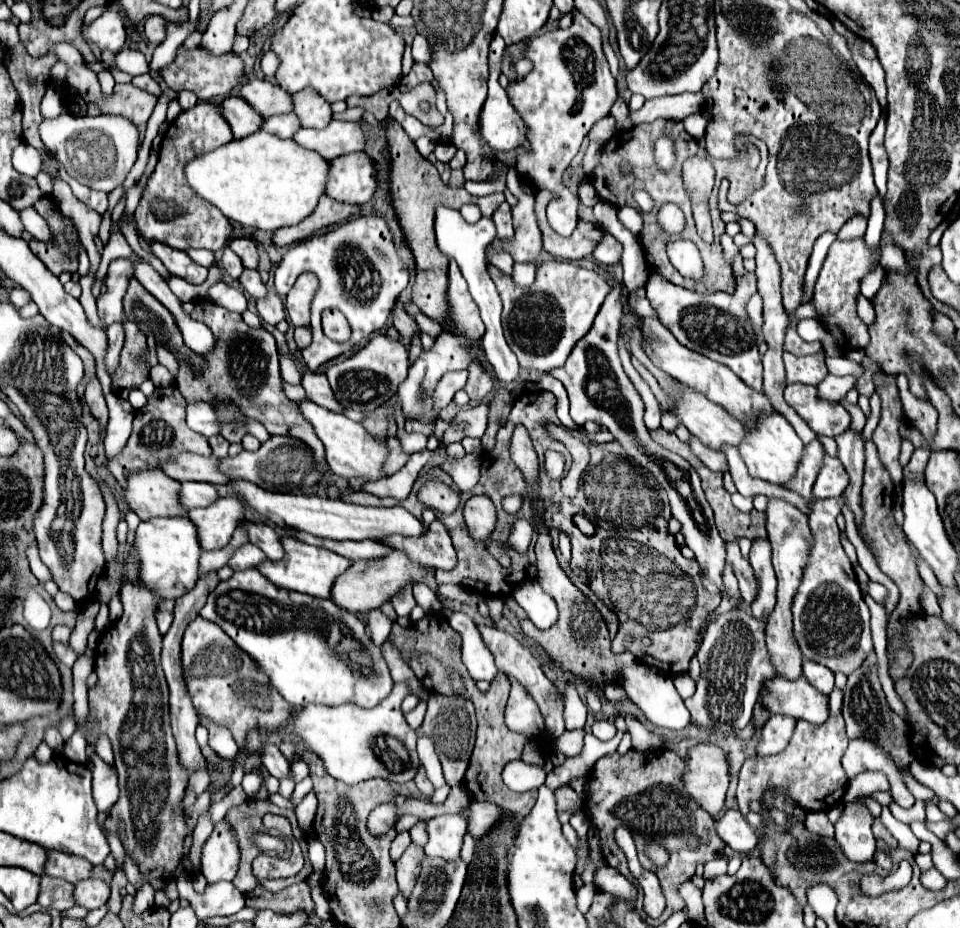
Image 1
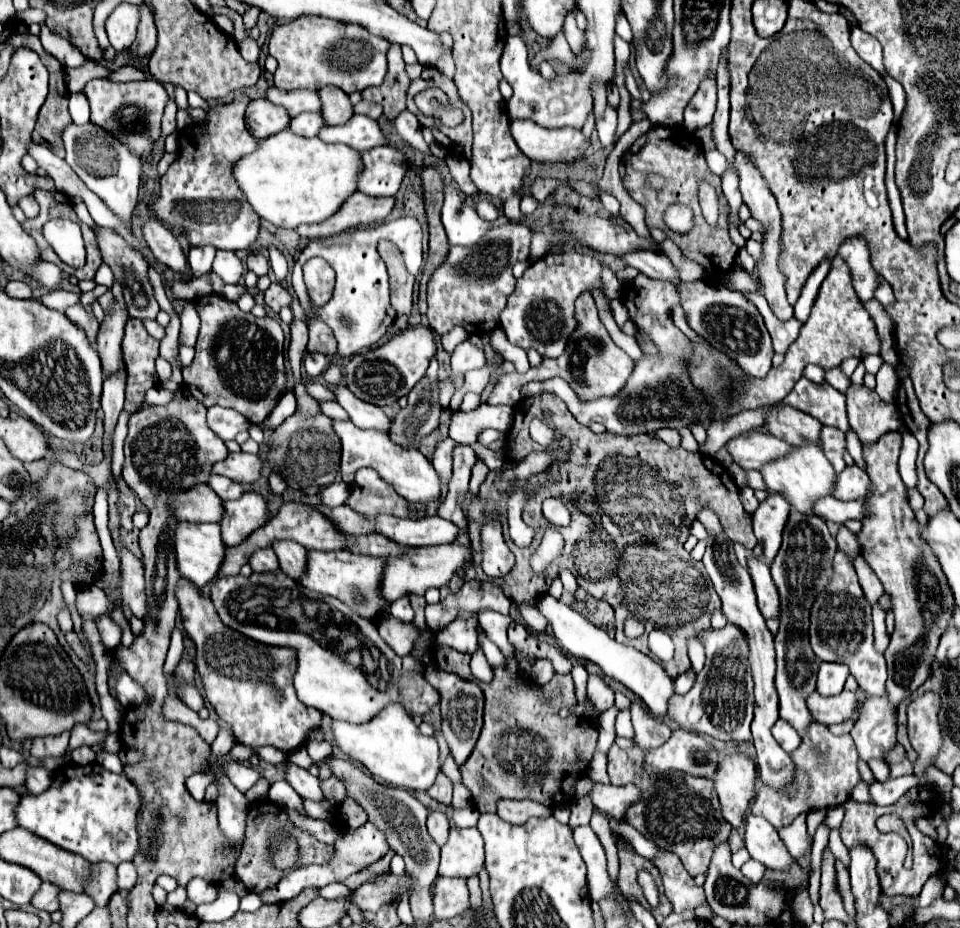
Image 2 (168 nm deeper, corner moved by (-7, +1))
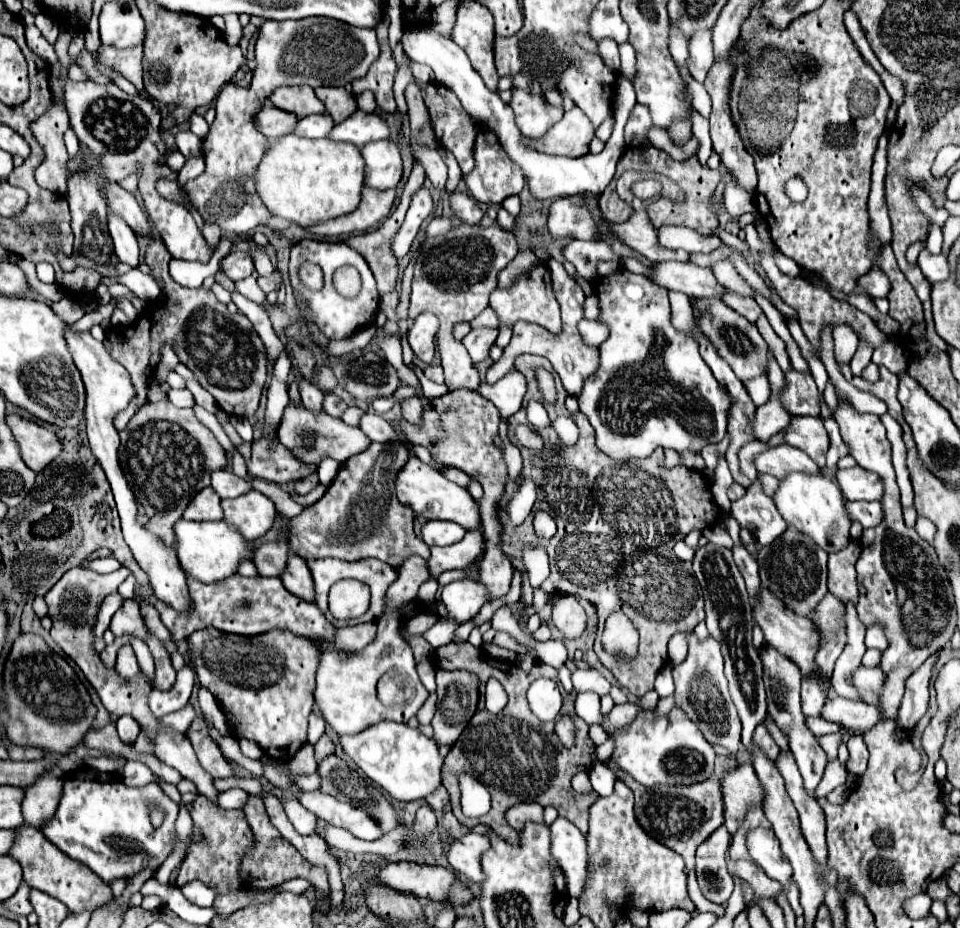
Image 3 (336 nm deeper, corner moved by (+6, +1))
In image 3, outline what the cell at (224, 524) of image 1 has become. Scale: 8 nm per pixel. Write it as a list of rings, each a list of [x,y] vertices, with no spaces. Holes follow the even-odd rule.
[[[258,490],[232,500],[222,500],[222,508],[224,520],[238,526],[242,536],[246,536],[246,540],[250,542],[262,538],[272,528],[276,518],[274,502]]]

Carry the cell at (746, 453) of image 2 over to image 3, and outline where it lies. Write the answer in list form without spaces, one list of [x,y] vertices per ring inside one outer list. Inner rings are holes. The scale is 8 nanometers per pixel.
[[[782,444],[776,448],[770,448],[754,458],[756,470],[764,474],[772,474],[778,480],[784,478],[790,472],[806,472],[806,474],[818,474],[818,466],[814,460],[810,460],[808,454],[802,450]]]

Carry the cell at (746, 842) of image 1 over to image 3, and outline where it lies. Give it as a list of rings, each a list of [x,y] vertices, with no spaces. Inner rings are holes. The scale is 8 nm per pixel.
[[[754,828],[748,832],[748,850],[754,862],[764,868],[766,876],[778,880],[782,886],[788,886],[792,880],[792,868],[786,856],[782,856],[778,838],[772,830]]]

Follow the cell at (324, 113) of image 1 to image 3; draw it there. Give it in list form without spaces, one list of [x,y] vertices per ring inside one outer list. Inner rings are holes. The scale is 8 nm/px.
[[[316,88],[316,96],[326,104],[328,114],[334,118],[334,122],[344,122],[350,114],[358,110],[354,94],[350,94],[346,88]]]

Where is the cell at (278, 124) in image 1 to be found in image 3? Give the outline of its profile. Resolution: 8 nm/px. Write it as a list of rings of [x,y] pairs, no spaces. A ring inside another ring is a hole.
[[[312,114],[298,122],[298,128],[294,130],[294,134],[304,138],[326,138],[332,128],[334,128],[334,122],[330,114]]]

